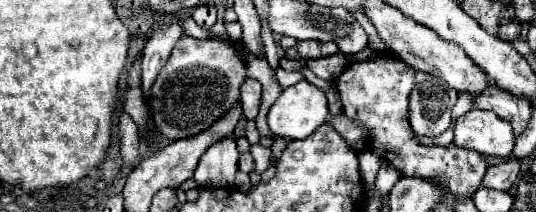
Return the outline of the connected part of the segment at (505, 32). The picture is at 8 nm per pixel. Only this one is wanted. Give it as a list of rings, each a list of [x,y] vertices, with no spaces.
[[[502,20],[498,36],[504,40],[514,40],[520,34],[520,22],[518,20]]]

